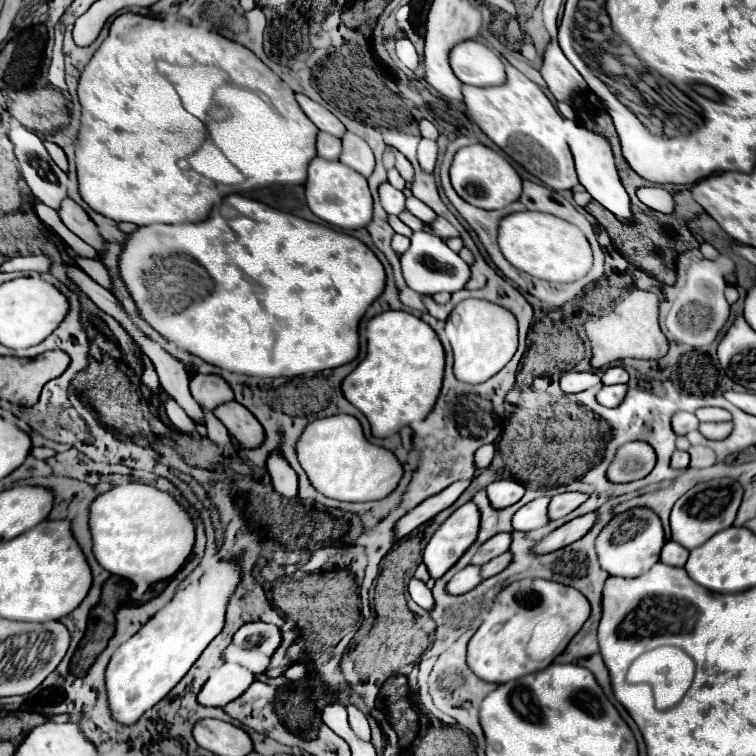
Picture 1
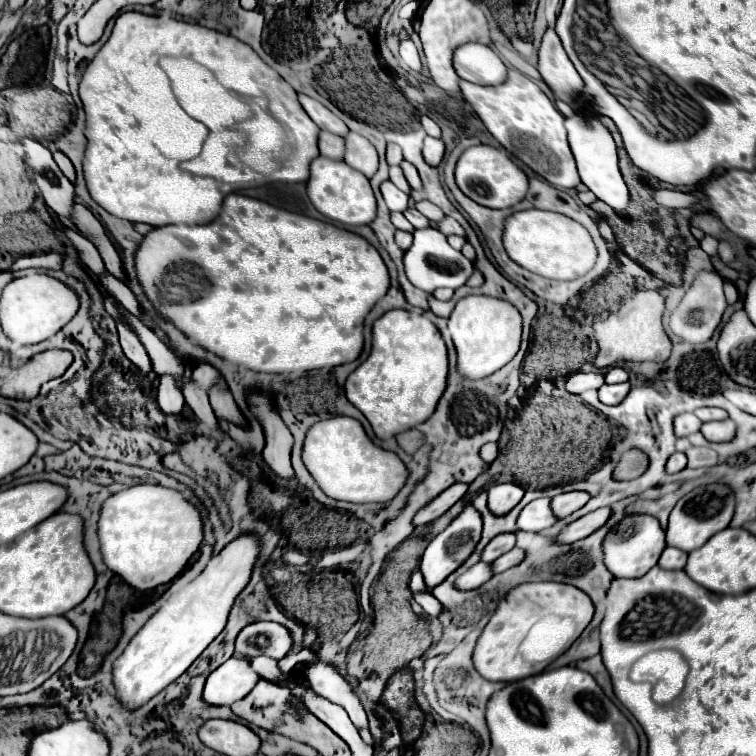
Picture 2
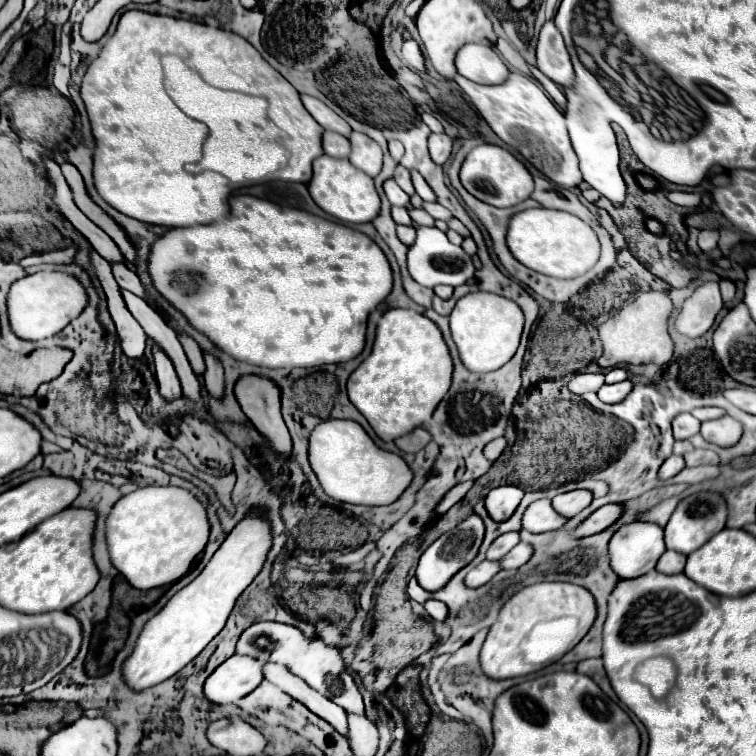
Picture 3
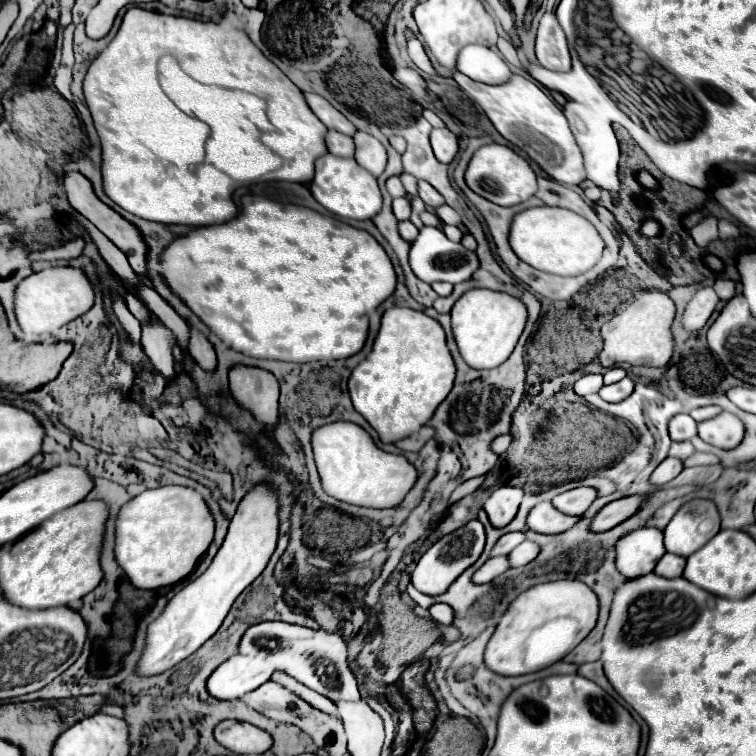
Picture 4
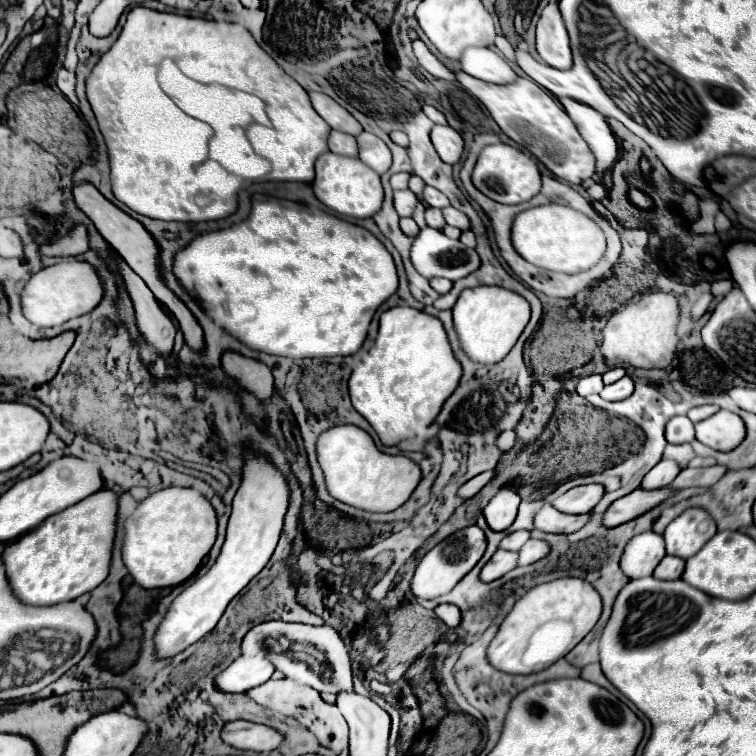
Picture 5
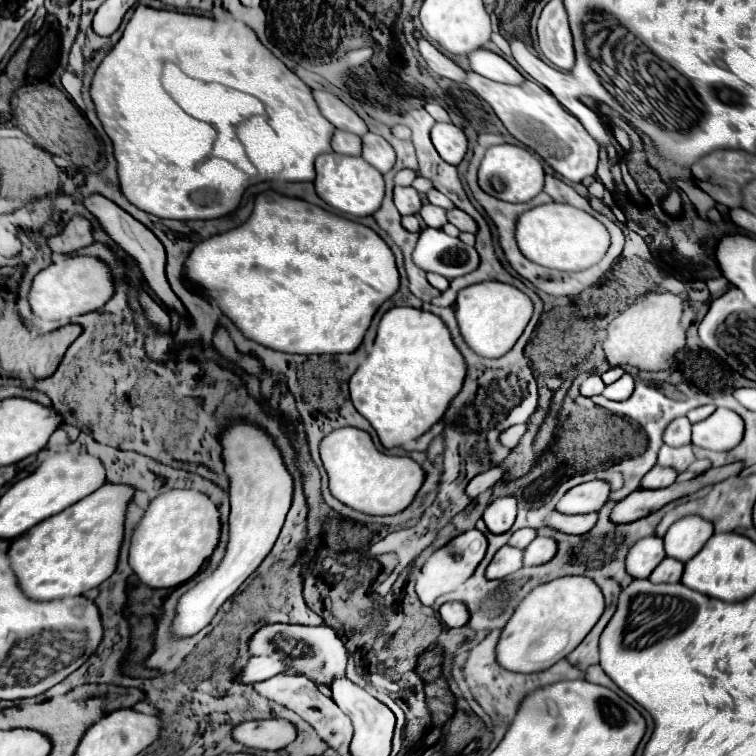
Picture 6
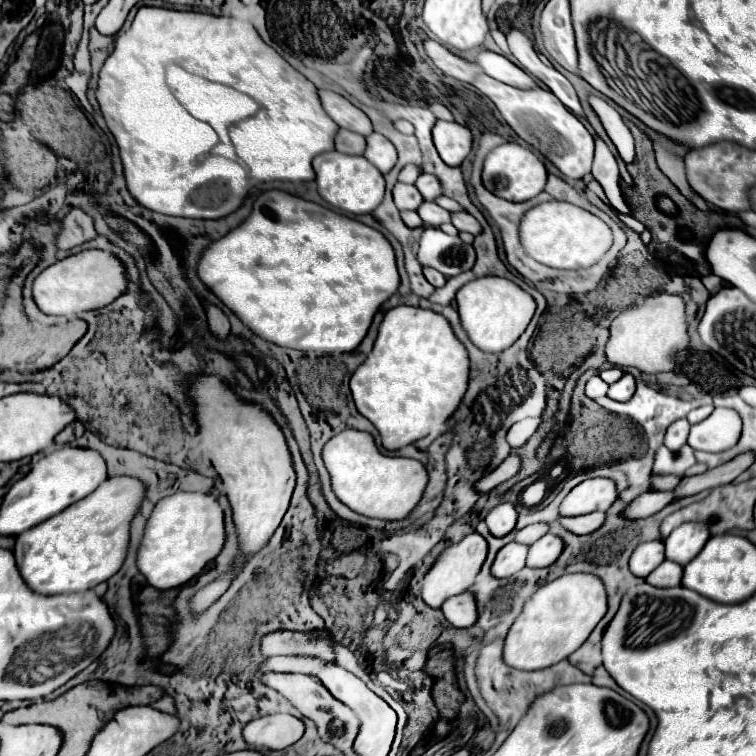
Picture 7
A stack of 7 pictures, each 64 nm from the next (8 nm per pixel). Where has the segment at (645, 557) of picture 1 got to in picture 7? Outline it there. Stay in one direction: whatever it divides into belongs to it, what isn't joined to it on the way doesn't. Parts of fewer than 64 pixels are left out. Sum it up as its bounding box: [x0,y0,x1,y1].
[630,540,664,578]

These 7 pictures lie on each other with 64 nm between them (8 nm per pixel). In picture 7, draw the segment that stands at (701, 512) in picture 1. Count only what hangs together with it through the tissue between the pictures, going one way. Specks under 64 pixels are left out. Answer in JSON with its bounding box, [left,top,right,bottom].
[664,522,710,566]

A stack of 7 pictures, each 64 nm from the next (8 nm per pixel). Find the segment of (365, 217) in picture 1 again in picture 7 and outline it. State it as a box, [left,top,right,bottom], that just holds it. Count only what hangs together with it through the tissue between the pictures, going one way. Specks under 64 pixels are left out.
[312,150,384,214]

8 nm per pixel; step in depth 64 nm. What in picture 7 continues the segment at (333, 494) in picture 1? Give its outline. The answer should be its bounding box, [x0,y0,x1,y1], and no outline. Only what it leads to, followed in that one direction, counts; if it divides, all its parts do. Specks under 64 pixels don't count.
[322,430,428,520]

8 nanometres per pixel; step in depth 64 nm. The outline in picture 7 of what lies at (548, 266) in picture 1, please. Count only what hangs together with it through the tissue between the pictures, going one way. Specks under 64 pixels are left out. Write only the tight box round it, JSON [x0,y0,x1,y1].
[520,202,612,270]

